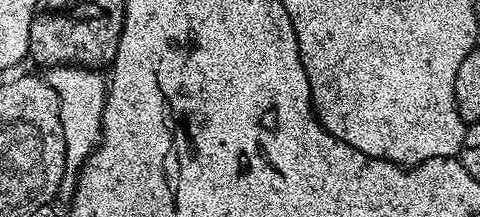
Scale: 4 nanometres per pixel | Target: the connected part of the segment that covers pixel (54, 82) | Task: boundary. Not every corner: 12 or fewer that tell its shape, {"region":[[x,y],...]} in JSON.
{"region":[[55,66],[66,169],[102,139],[108,82],[84,66]]}

